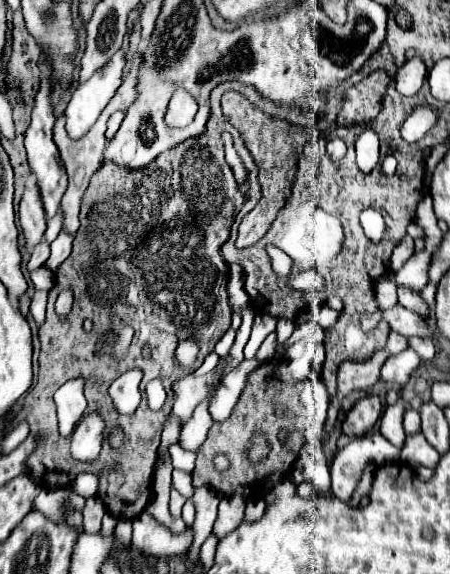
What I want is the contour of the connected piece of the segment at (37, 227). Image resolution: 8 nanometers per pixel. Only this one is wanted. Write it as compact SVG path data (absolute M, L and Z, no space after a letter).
M31 184L25 188L21 204L19 204L19 222L27 240L27 246L35 246L41 242L47 220L45 220L45 210L41 202L41 192L37 184Z

